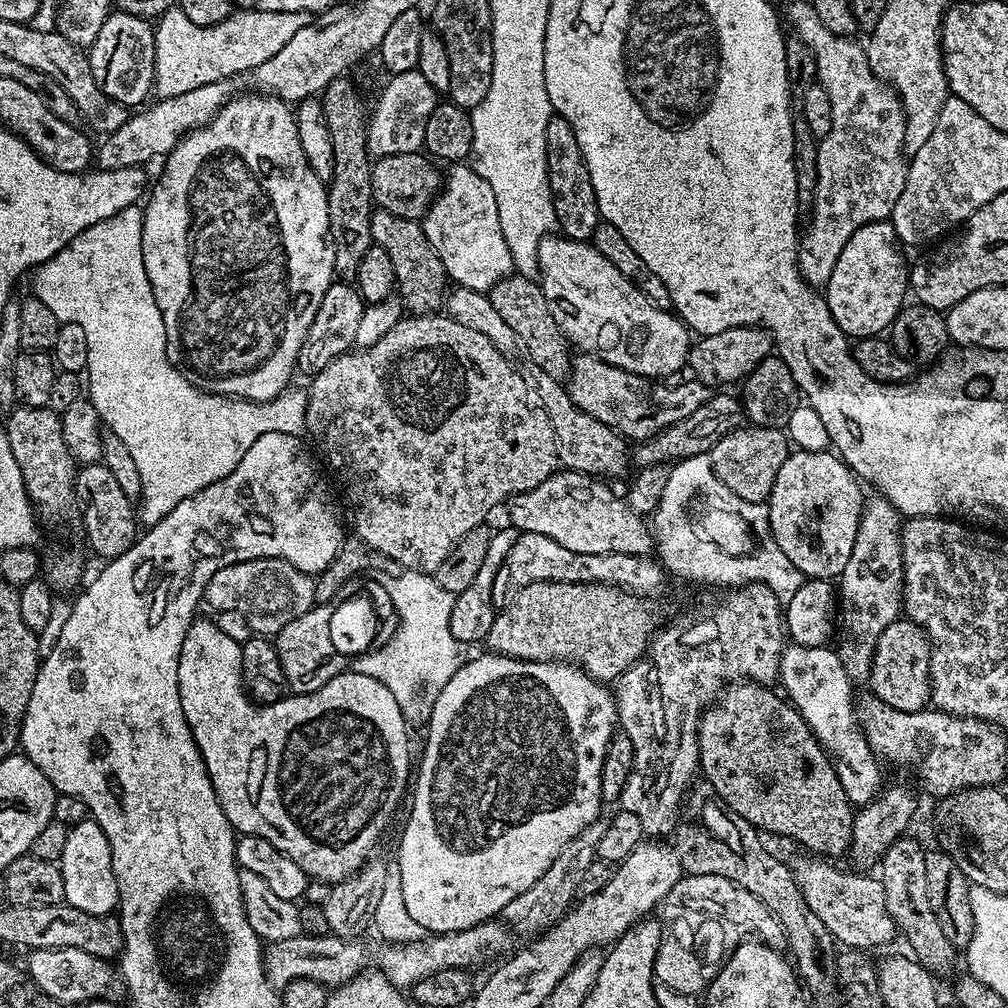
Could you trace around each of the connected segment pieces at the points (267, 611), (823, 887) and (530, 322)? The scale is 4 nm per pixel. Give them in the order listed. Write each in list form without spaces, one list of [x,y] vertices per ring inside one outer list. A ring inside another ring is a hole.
[[[250,559],[223,567],[210,578],[204,591],[206,604],[213,611],[238,610],[253,633],[275,636],[283,626],[315,607],[315,579],[291,566],[284,559]]]
[[[800,854],[796,861],[791,861],[792,877],[798,882],[798,890],[802,890],[802,898],[806,898],[806,906],[822,918],[826,930],[830,930],[833,941],[839,942],[848,950],[873,950],[879,944],[888,944],[892,939],[897,939],[898,929],[896,922],[886,904],[886,890],[882,882],[872,874],[861,874],[856,870],[843,872],[840,868],[835,868],[835,863],[824,858],[817,858],[812,854]]]
[[[519,274],[502,278],[487,292],[488,300],[498,310],[498,315],[514,330],[516,339],[520,341],[527,359],[537,364],[550,378],[563,381],[574,359],[567,338],[562,334],[558,322],[554,322],[554,314],[550,314],[550,306],[546,306],[546,294],[540,289],[536,280]]]

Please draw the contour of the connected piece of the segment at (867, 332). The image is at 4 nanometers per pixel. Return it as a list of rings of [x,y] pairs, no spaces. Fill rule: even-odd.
[[[891,219],[879,220],[878,222],[870,222],[866,226],[862,226],[862,230],[854,230],[853,236],[850,237],[850,242],[846,242],[846,247],[843,248],[842,254],[838,254],[838,262],[834,262],[834,274],[830,274],[830,282],[826,286],[826,299],[830,306],[830,314],[834,318],[834,322],[838,322],[838,326],[844,335],[849,338],[859,338],[861,336],[880,336],[887,333],[892,327],[894,318],[899,314],[901,308],[905,307],[906,299],[910,292],[910,264],[909,261],[904,261],[902,253],[902,245],[896,239],[896,231],[892,225]]]

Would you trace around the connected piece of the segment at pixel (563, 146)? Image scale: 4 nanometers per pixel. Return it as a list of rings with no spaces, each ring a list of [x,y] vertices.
[[[553,115],[552,121],[546,126],[546,162],[559,231],[572,240],[591,241],[594,230],[602,222],[598,198],[594,198],[594,186],[590,186],[590,174],[586,170],[582,150],[578,150],[578,138],[574,138],[570,122],[561,116]]]

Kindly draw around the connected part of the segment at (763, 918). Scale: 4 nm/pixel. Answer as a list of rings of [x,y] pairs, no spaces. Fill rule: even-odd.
[[[684,874],[672,890],[666,894],[658,907],[658,919],[660,921],[660,937],[663,938],[663,952],[660,952],[659,968],[660,977],[667,980],[674,988],[680,991],[696,991],[704,984],[707,977],[712,976],[714,966],[717,965],[719,956],[725,949],[729,949],[733,942],[740,943],[743,940],[756,940],[771,948],[780,950],[785,947],[786,941],[782,922],[750,890],[730,882],[730,878],[722,878],[718,874]]]

